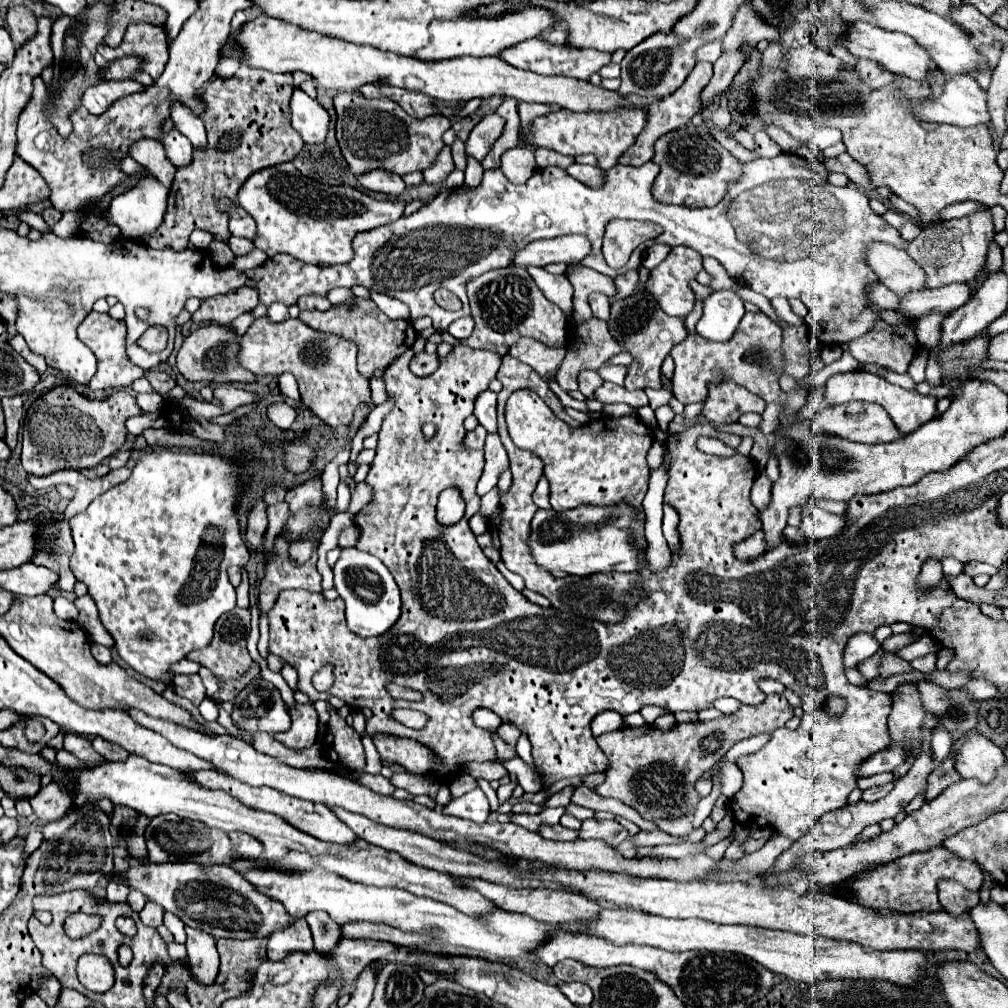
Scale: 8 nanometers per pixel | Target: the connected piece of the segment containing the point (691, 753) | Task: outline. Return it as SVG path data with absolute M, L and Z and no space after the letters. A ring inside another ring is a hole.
M769 694L763 703L743 706L741 710L729 716L721 716L707 722L677 724L677 734L675 726L671 730L641 726L621 728L617 732L597 736L595 740L599 748L607 754L611 770L607 772L605 782L595 786L593 790L603 798L617 798L623 804L635 808L645 820L679 818L693 814L699 802L695 794L695 782L701 778L701 774L721 762L735 742L763 732L773 732L785 726L789 718L793 718L791 704L782 694ZM657 774L663 774L663 778L657 778Z

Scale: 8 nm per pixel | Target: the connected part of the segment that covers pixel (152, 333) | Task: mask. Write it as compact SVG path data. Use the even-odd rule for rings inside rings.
M152 326L138 339L137 343L144 349L162 351L168 340L168 332L162 326Z

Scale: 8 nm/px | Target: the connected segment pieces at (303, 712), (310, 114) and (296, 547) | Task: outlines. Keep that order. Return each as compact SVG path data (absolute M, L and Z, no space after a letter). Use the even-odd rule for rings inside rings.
M311 704L287 706L291 712L291 728L273 738L289 748L309 748L317 740L317 712Z
M295 90L291 104L289 104L289 124L297 130L305 144L319 144L327 136L329 128L329 114L321 108L321 104L309 98L303 90Z
M301 540L301 542L293 542L291 544L291 558L297 562L309 560L311 552L317 550L317 542L315 540Z

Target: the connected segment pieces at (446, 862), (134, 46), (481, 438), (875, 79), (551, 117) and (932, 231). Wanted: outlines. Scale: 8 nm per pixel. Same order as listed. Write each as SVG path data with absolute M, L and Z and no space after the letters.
M331 808L335 812L335 816L339 816L339 820L343 820L359 838L367 840L369 844L375 844L379 848L385 848L389 852L397 852L399 856L403 856L405 860L411 860L413 864L419 864L423 868L431 868L431 870L439 870L439 872L447 872L447 874L453 874L453 876L471 876L471 878L481 878L481 880L487 880L487 882L495 882L495 884L509 884L509 886L541 886L541 888L551 888L551 890L565 890L569 892L567 888L563 888L561 884L543 884L543 882L537 882L537 880L529 880L529 878L519 878L515 872L509 872L501 862L489 862L489 860L483 860L475 854L469 854L469 852L463 852L463 850L455 850L455 848L449 848L447 844L441 844L439 840L435 838L429 838L429 836L423 836L419 832L411 832L411 830L403 830L403 828L391 828L391 826L385 826L385 824L379 824L379 822L373 822L369 820L367 816L361 816L361 814L353 814L353 812L347 812L343 808Z
M131 24L123 36L121 46L107 48L105 44L101 44L99 54L107 62L119 60L123 56L141 56L143 72L147 72L153 80L161 76L169 58L163 26L153 26L153 24Z
M477 426L473 432L467 432L463 446L471 448L471 450L481 450L485 444L485 436L487 436L487 430L483 426Z
M863 58L857 60L857 72L859 72L861 80L865 84L869 84L871 88L879 88L879 86L889 84L897 78L895 74L887 72L881 64L875 64L875 60L863 60Z
M561 108L559 112L551 112L535 120L535 124L531 126L533 142L527 148L549 148L565 156L593 154L597 158L597 168L607 170L613 168L619 156L635 142L645 122L645 112L635 108L619 108L619 112L571 112Z
M989 208L977 210L963 218L935 222L923 228L919 238L909 242L907 254L927 272L927 288L939 288L953 282L973 282L979 276L979 268L983 268L983 260L987 260L987 248L993 240L993 216Z

